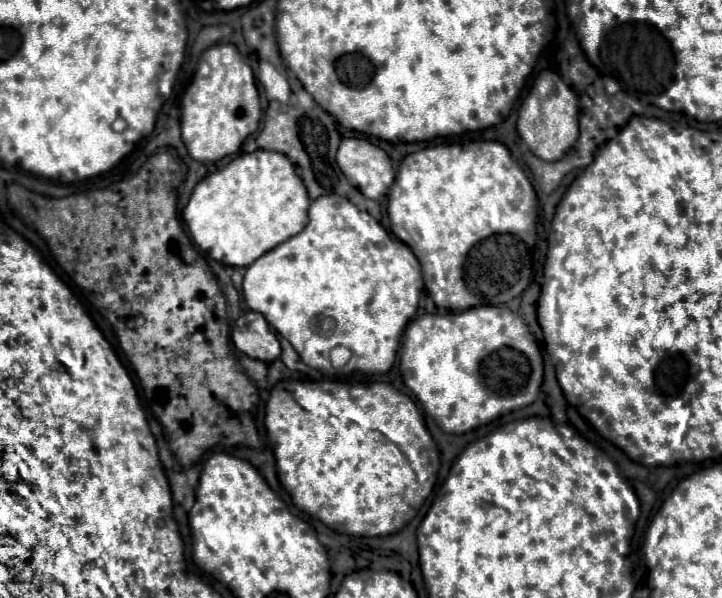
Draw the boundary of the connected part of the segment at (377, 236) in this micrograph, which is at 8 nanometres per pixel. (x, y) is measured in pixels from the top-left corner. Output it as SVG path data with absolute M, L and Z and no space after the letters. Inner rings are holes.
M321 195L321 199L311 201L307 227L251 263L243 279L247 307L263 313L269 325L293 345L305 365L327 375L351 371L387 373L397 359L401 335L416 315L423 289L421 267L413 251L403 241L393 239L367 211L359 211L349 199L339 195ZM337 345L349 347L353 353L341 369L333 369L329 359L329 351Z

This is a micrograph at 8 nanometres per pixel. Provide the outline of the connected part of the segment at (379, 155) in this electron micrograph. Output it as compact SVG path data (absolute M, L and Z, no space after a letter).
M349 137L341 141L337 165L347 181L355 185L367 199L385 197L395 179L389 155L363 137Z

